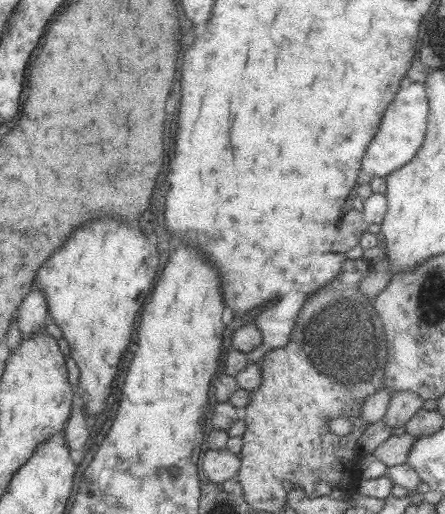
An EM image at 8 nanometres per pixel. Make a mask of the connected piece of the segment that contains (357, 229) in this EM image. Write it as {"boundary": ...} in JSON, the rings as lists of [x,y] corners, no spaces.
{"boundary":[[[353,209],[343,215],[338,226],[337,237],[329,251],[345,254],[359,243],[360,237],[367,232],[368,223],[363,221],[362,212]]]}

